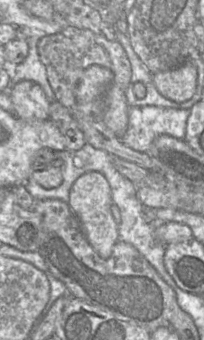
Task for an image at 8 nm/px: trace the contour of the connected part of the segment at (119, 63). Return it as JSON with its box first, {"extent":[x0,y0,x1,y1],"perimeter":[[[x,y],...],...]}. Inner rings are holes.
{"extent":[38,25,131,113],"perimeter":[[[68,25],[57,34],[45,36],[38,42],[38,54],[46,68],[56,101],[71,113],[77,111],[75,88],[88,67],[100,65],[110,69],[114,74],[112,85],[124,92],[131,80],[131,64],[122,45],[117,40],[109,41],[102,33],[95,34],[88,29]]]}

